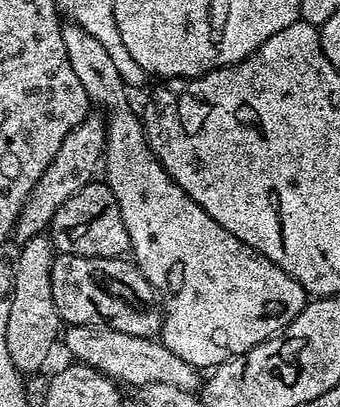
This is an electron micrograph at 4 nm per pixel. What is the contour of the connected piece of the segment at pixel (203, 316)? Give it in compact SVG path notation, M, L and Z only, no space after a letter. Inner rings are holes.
M74 23L63 25L63 38L65 51L69 51L69 63L73 63L73 71L77 71L77 79L81 79L81 87L85 87L92 106L99 108L100 105L99 109L103 111L111 109L111 117L109 115L106 118L105 184L113 191L121 217L125 219L131 240L130 256L161 298L163 345L169 347L173 355L185 359L185 363L194 365L200 371L210 371L215 366L257 347L257 343L261 343L266 337L280 333L307 306L309 295L301 287L301 283L281 271L277 263L273 263L253 247L241 243L237 235L225 231L225 227L221 227L217 219L210 217L163 170L162 163L155 156L155 150L147 142L140 114L134 113L127 106L128 86L123 84L121 71L117 71L117 63L113 63L113 55L105 51L105 43L101 43L101 39L95 39L85 27Z

